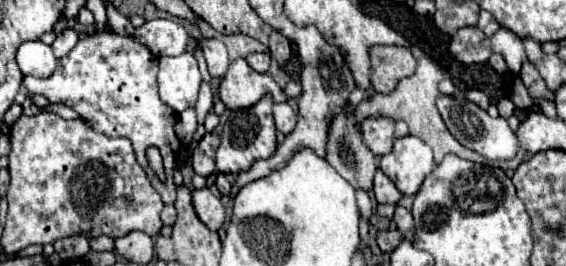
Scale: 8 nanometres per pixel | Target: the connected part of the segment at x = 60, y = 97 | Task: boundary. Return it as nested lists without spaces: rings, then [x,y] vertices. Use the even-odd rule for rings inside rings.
[[[92,33],[88,39],[78,41],[78,45],[58,59],[58,67],[52,77],[24,77],[28,93],[44,95],[50,103],[64,103],[72,107],[80,119],[98,133],[108,137],[126,137],[130,139],[138,163],[144,167],[152,187],[160,193],[164,203],[176,201],[176,185],[172,181],[176,169],[176,157],[182,149],[180,139],[174,133],[176,113],[158,97],[158,59],[144,47],[136,43],[134,37],[116,35],[116,33]],[[156,145],[164,157],[166,183],[160,183],[156,173],[150,169],[146,159],[146,149]]]

